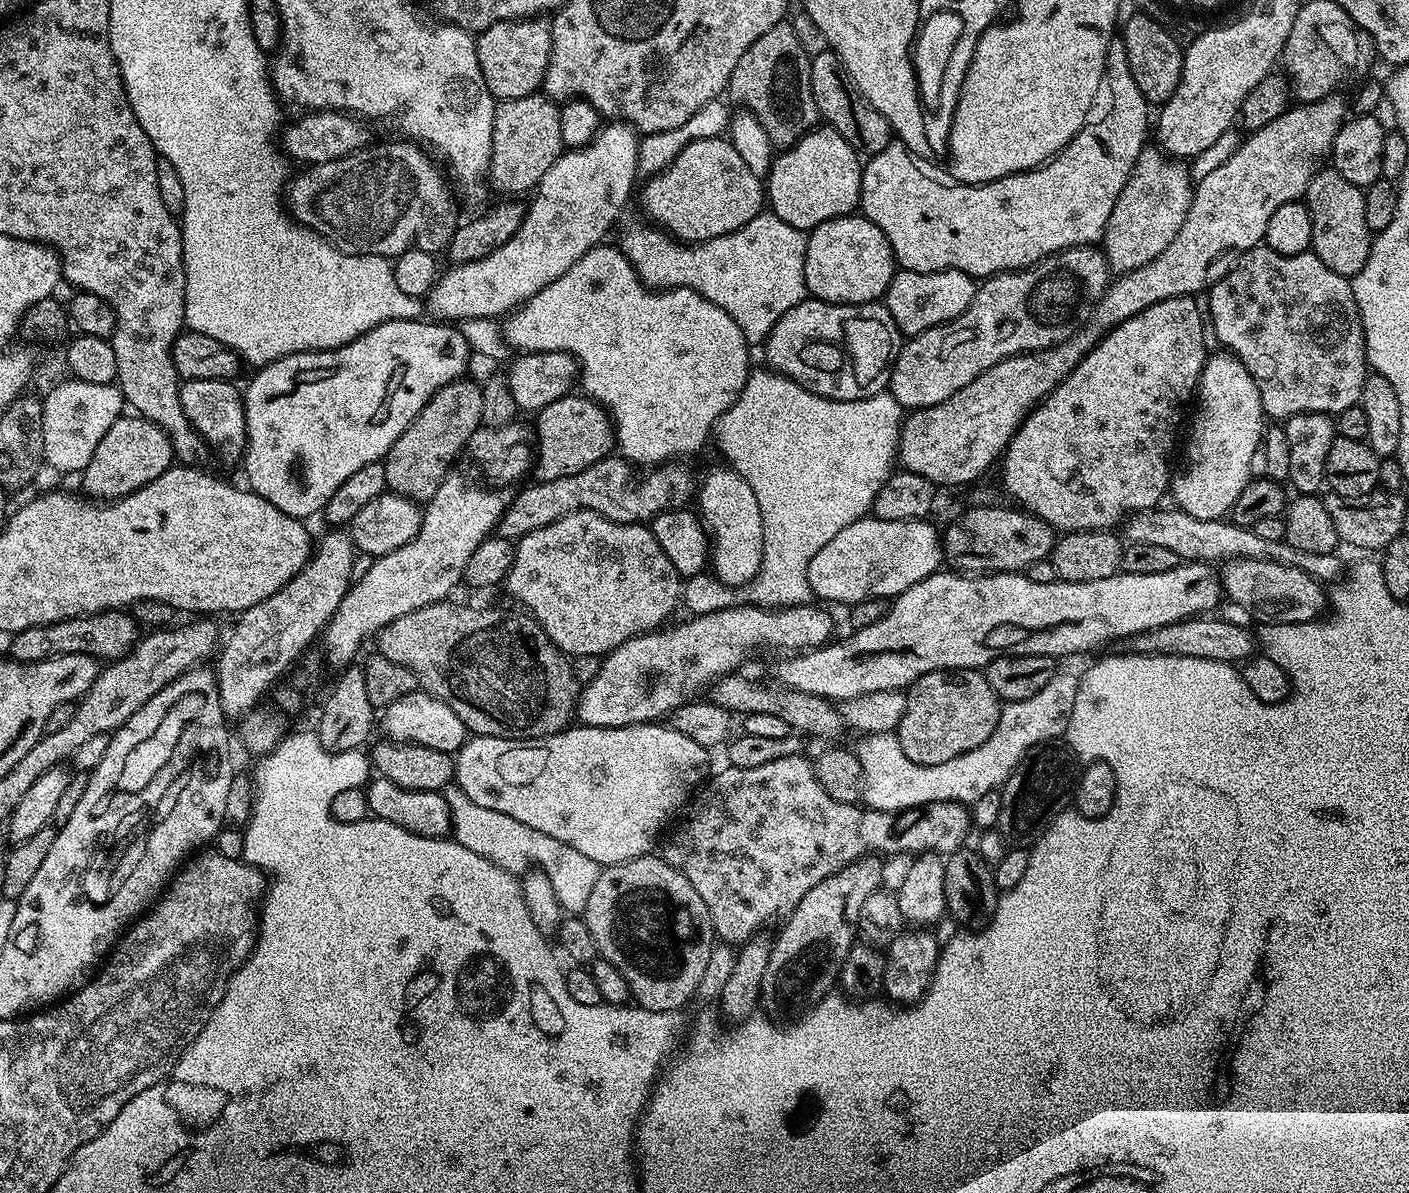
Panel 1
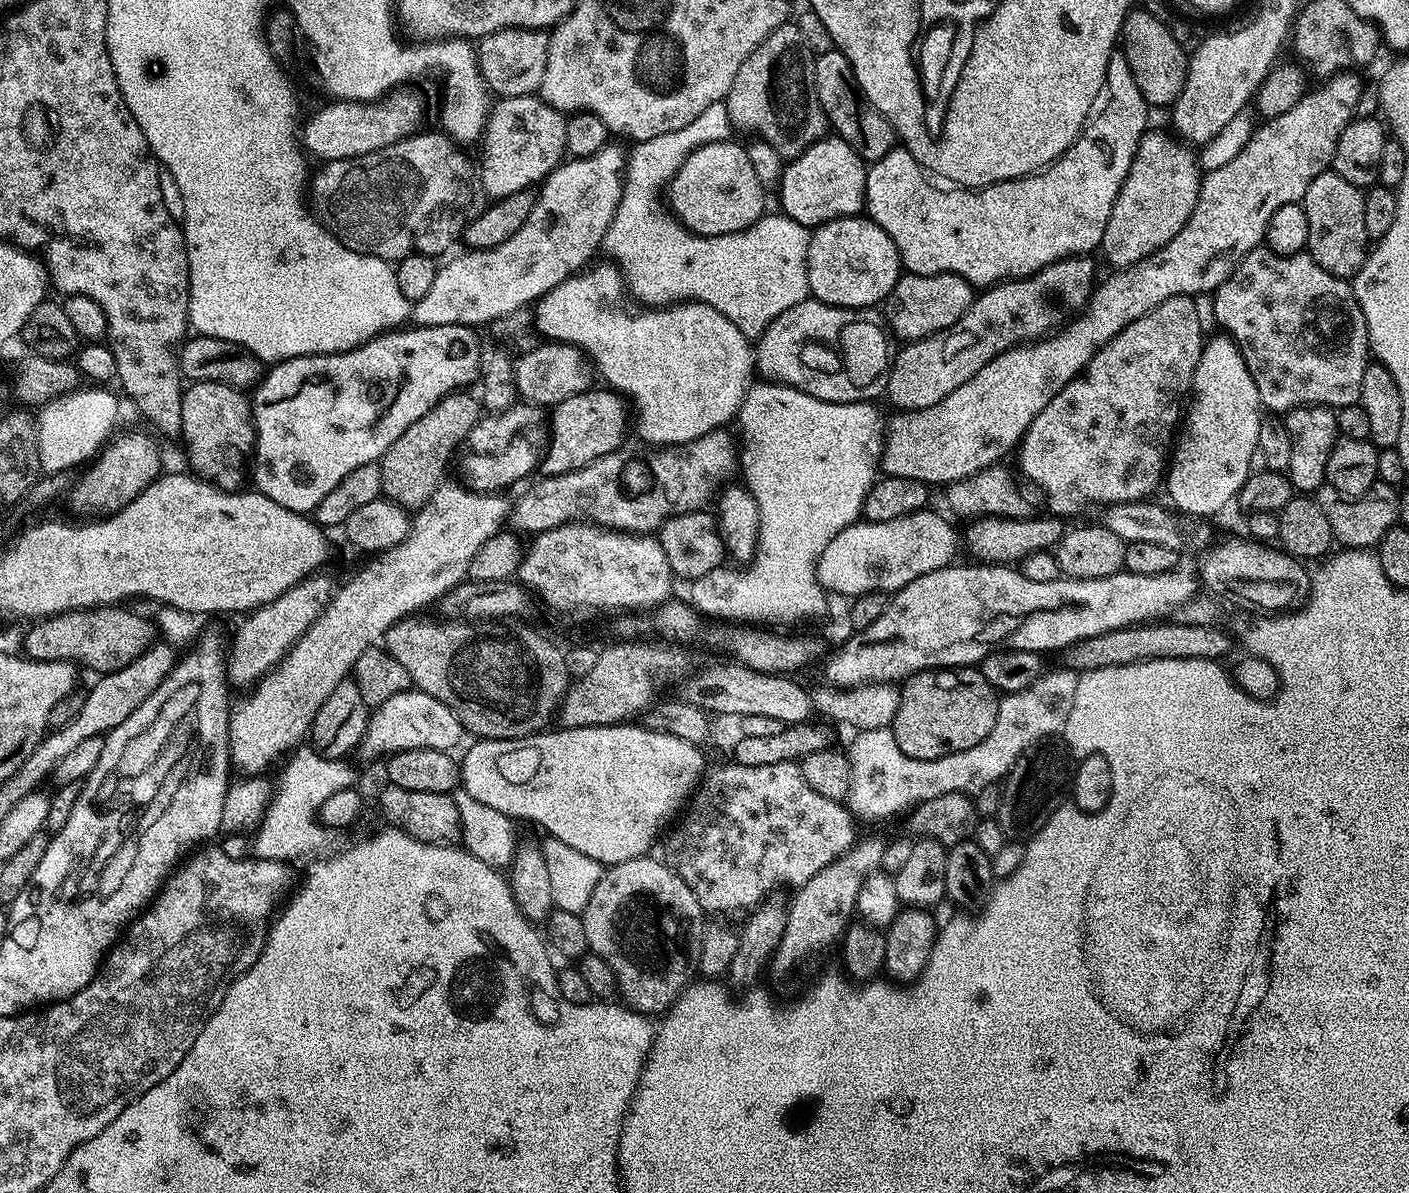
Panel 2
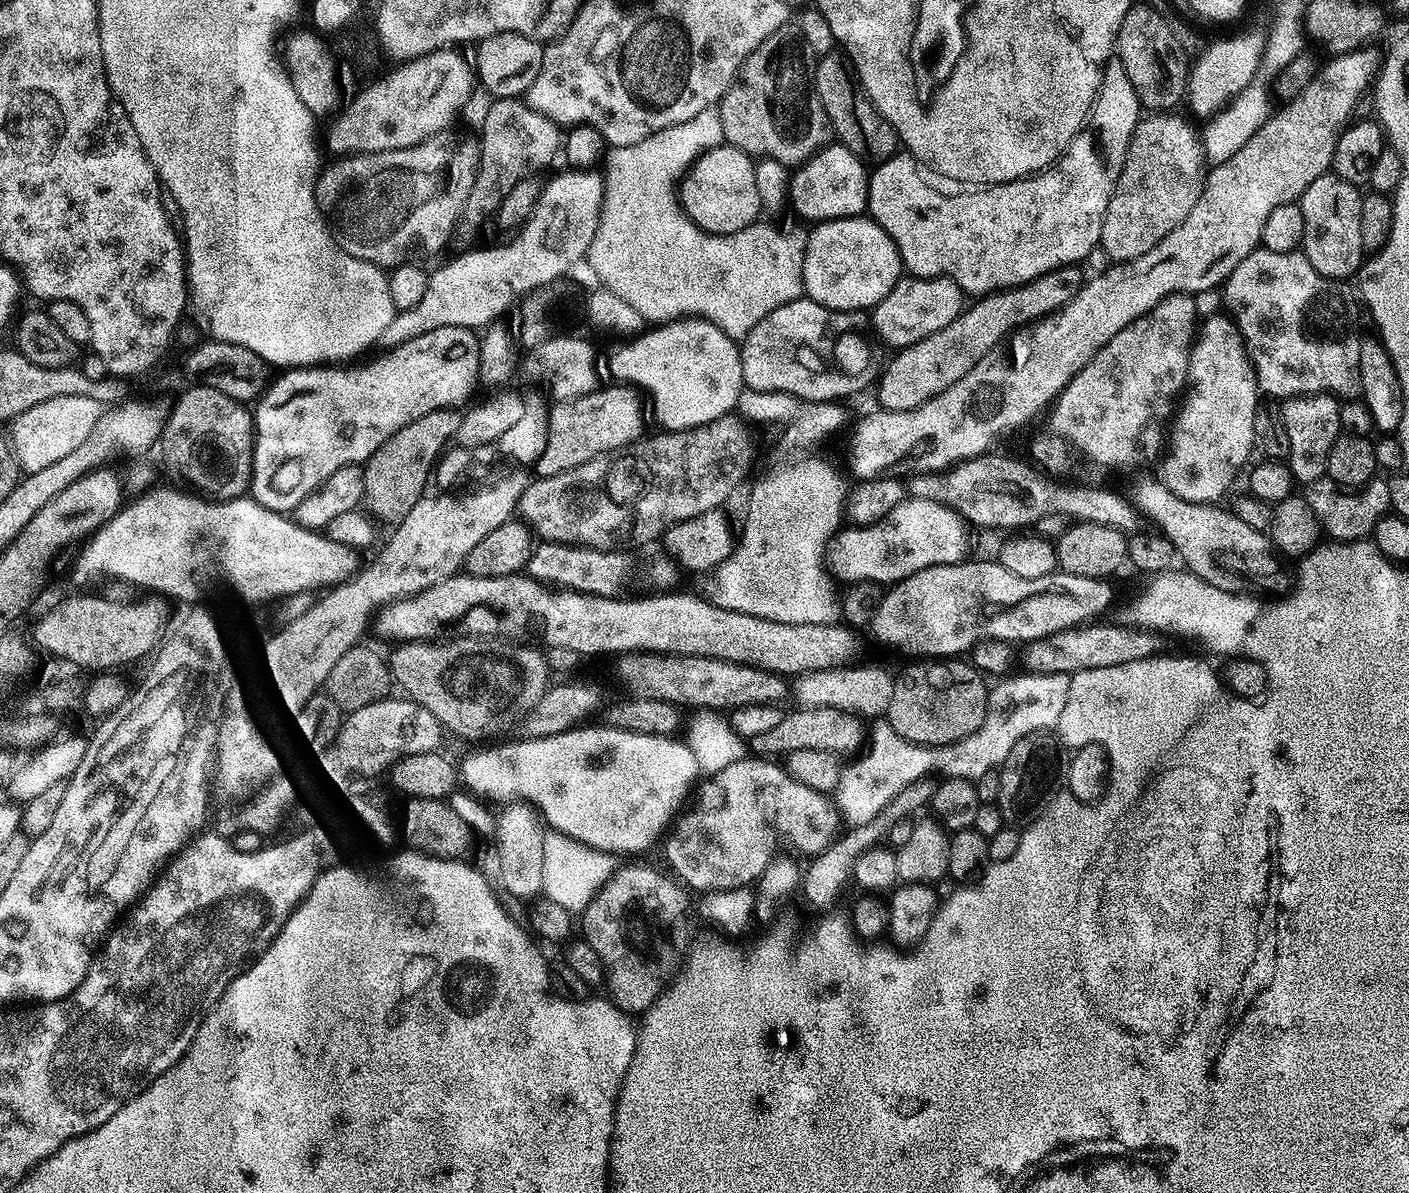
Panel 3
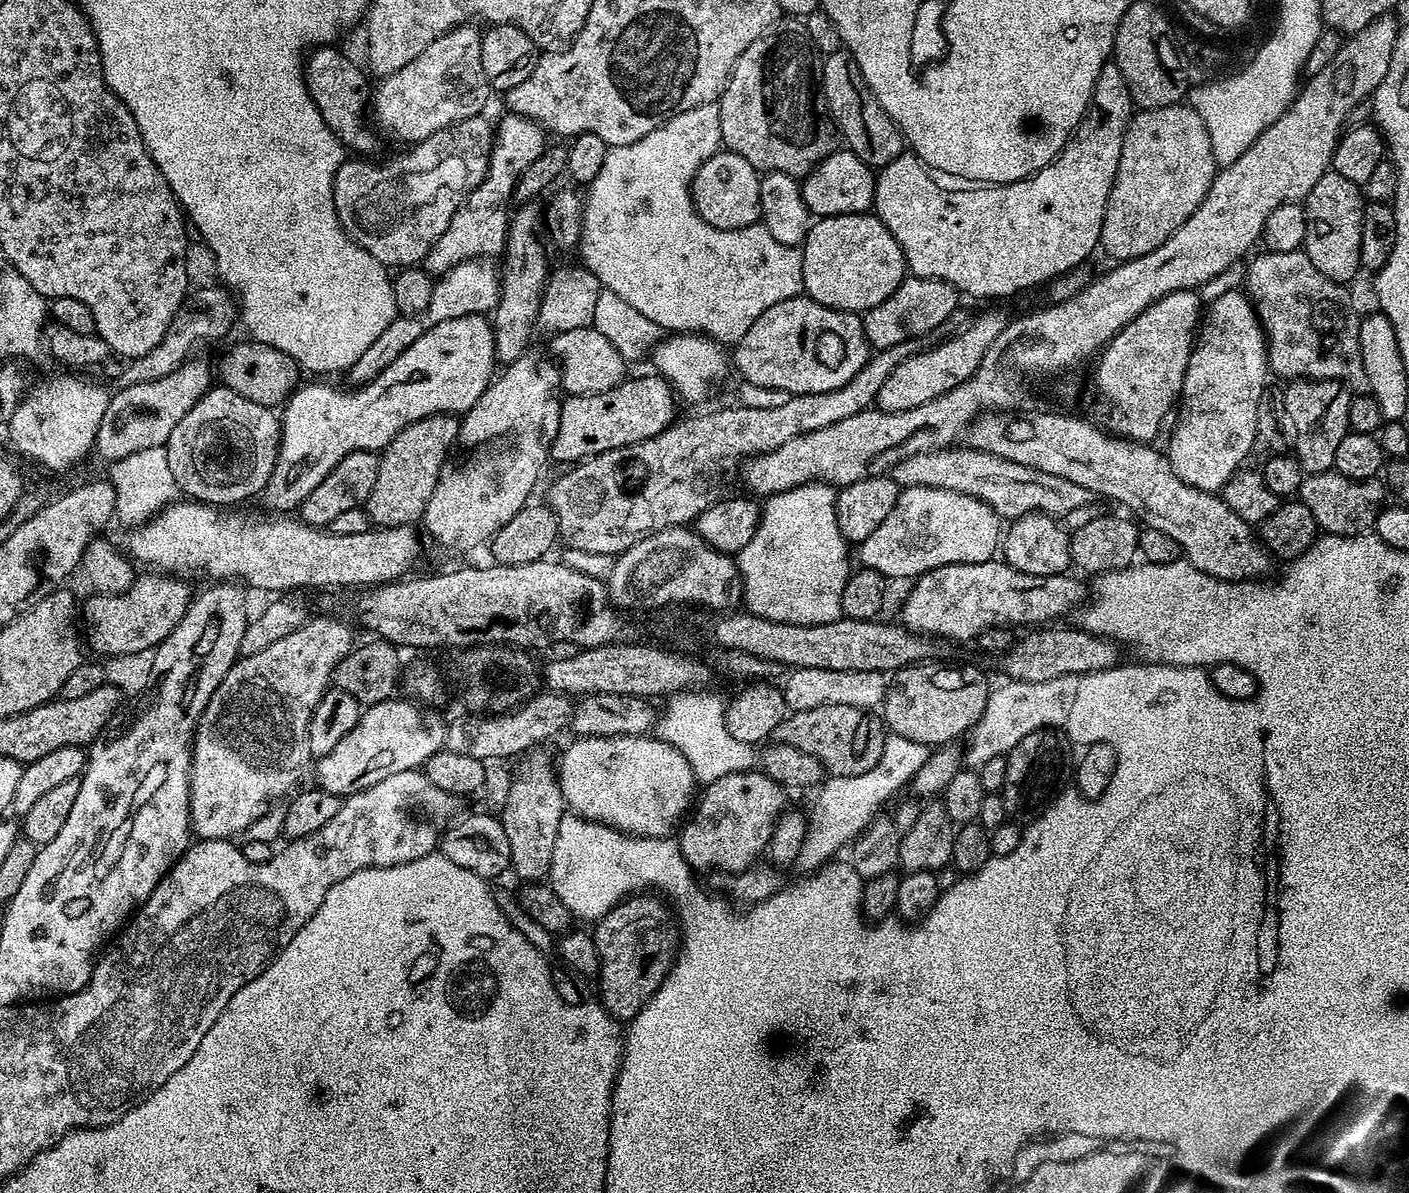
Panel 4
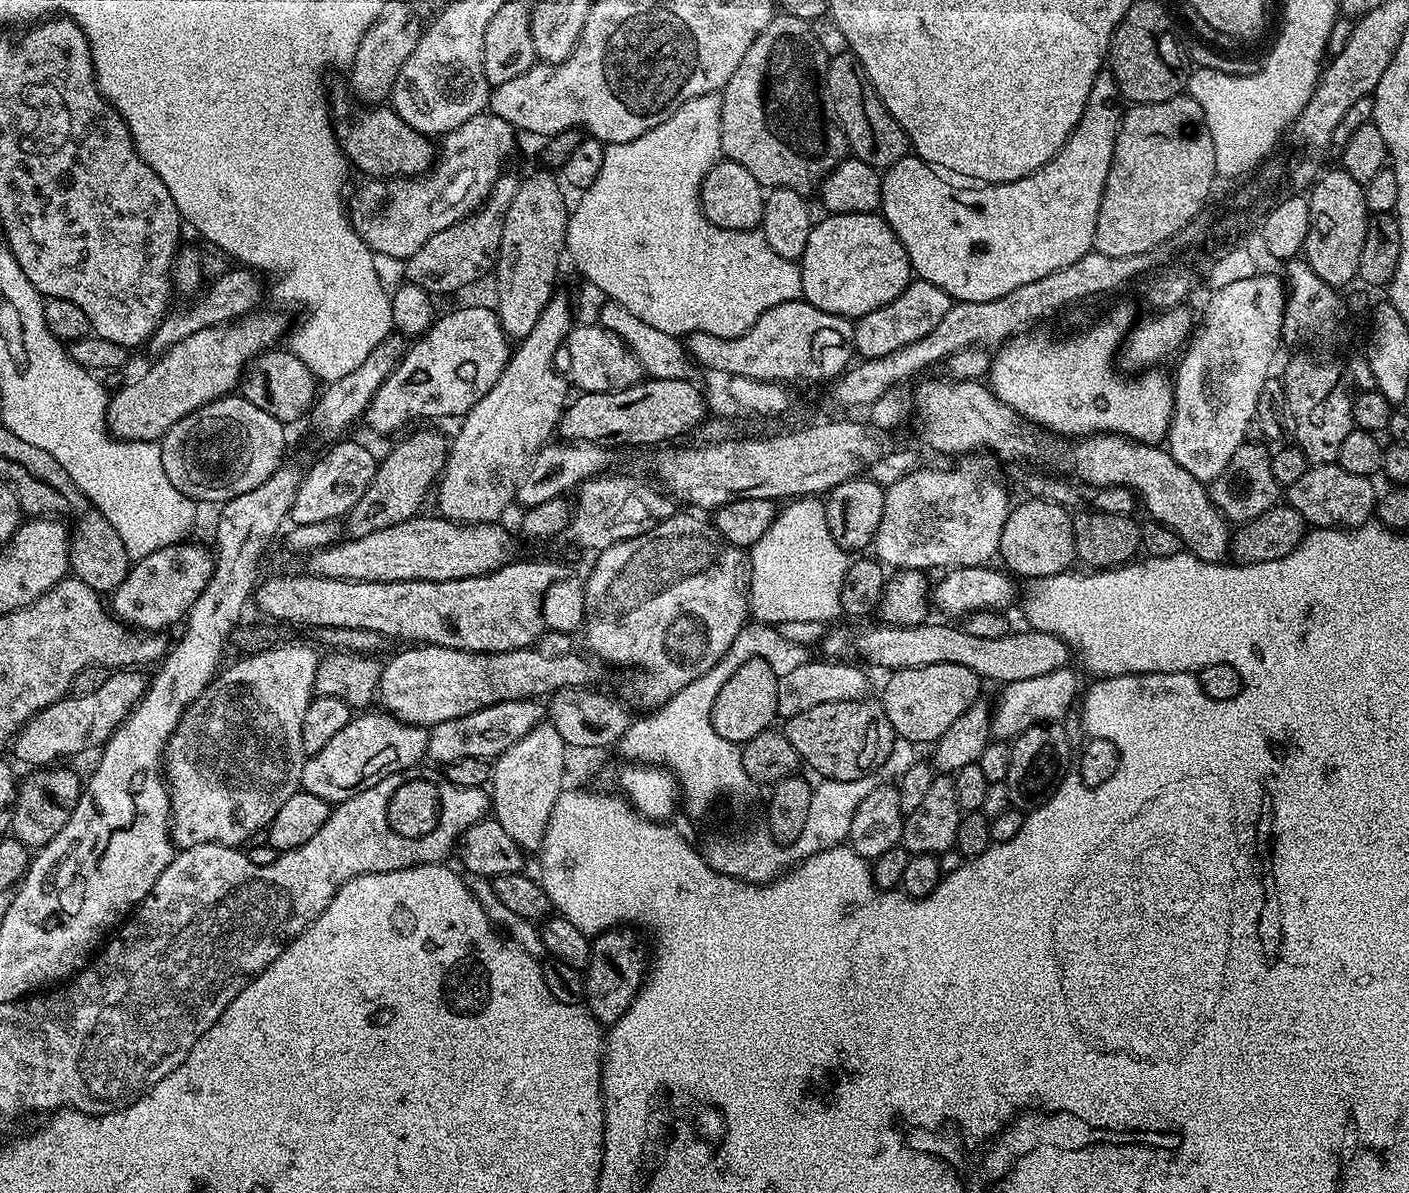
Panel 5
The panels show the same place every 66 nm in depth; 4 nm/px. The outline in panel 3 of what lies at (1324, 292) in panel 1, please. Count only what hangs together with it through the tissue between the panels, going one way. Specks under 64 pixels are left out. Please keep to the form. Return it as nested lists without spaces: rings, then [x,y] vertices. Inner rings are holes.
[[[1260,246],[1246,258],[1242,258],[1242,262],[1238,262],[1238,266],[1234,266],[1234,270],[1222,285],[1222,293],[1224,292],[1224,300],[1228,303],[1229,309],[1227,308],[1227,311],[1236,321],[1236,328],[1239,329],[1240,336],[1244,339],[1244,347],[1248,349],[1248,359],[1252,361],[1252,369],[1256,371],[1256,387],[1263,395],[1265,392],[1268,396],[1287,398],[1290,396],[1311,396],[1314,392],[1326,392],[1337,398],[1356,398],[1360,396],[1361,309],[1355,299],[1352,301],[1344,293],[1344,287],[1343,283],[1318,274],[1318,270],[1314,270],[1314,266],[1310,266],[1310,262],[1304,256],[1303,251],[1300,250],[1278,254],[1274,250]]]

